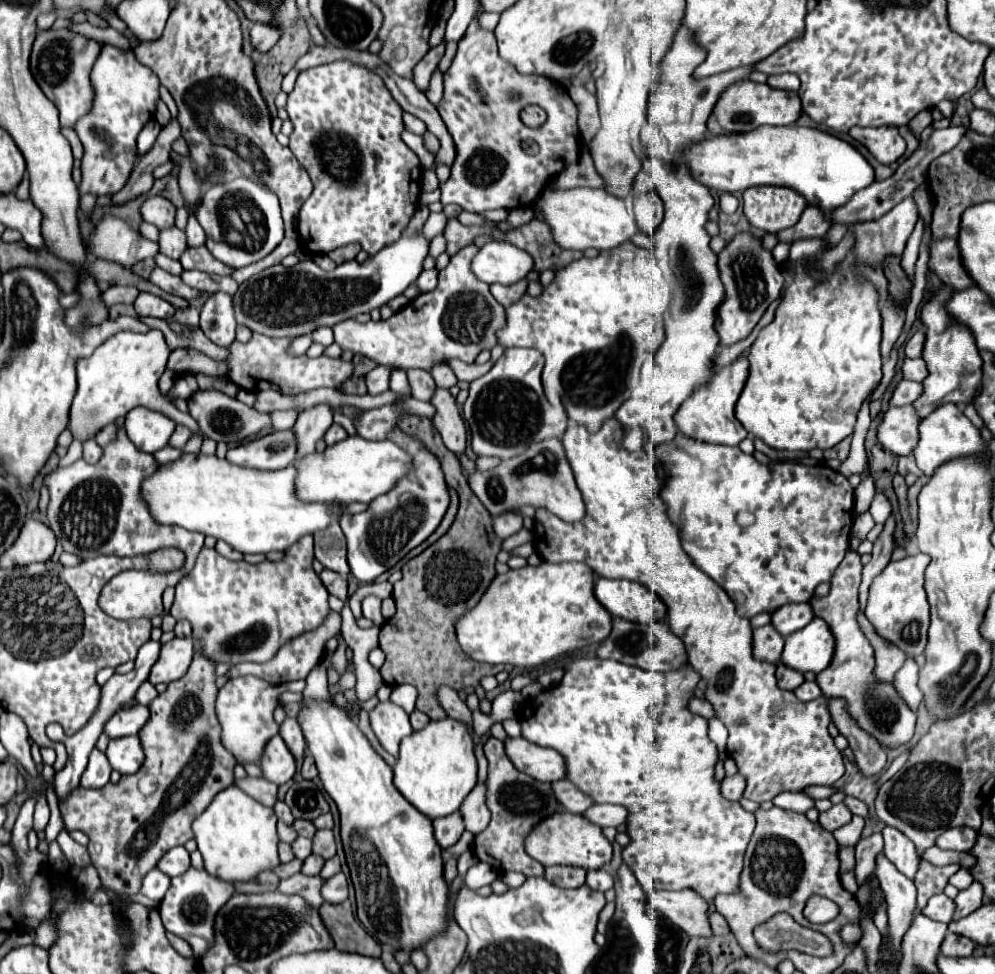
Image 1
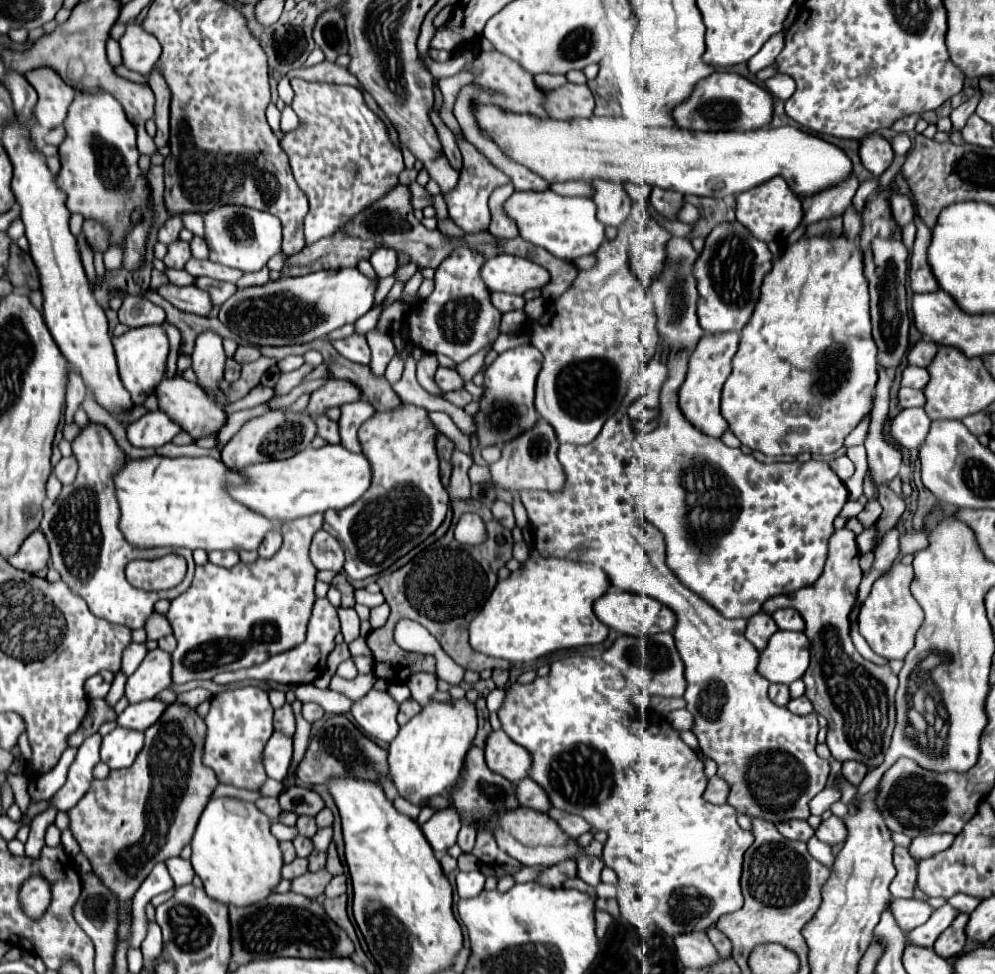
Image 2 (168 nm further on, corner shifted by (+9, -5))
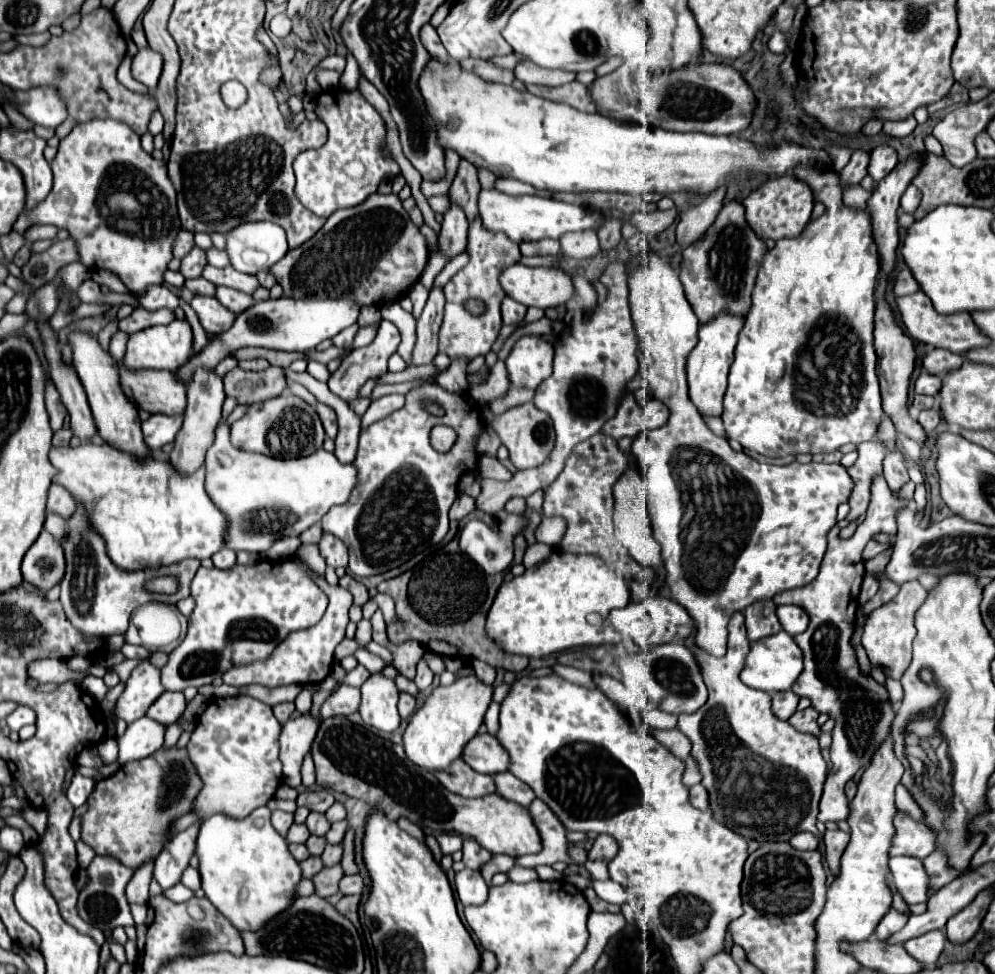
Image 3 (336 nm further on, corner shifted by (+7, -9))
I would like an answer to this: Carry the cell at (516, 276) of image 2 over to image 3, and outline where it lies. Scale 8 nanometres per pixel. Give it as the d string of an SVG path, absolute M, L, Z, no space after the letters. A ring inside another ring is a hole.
M513 264L501 272L499 284L513 300L543 310L565 304L573 296L571 278L557 268L529 268Z

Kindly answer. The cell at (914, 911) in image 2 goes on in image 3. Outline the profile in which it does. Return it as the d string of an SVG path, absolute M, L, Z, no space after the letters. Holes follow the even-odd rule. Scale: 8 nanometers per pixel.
M891 908L891 910L885 914L885 918L879 922L879 926L877 926L877 930L875 930L875 936L877 936L879 940L885 940L885 938L889 938L891 934L899 932L899 930L907 924L907 920L909 920L909 914Z

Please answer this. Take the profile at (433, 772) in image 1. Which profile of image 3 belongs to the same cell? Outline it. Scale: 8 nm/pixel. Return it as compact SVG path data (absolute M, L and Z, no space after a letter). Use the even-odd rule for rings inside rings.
M463 676L451 686L435 688L425 704L411 716L403 732L405 756L433 774L447 770L457 758L461 758L467 742L479 732L483 716L491 704L491 696L493 686L481 684L475 676Z

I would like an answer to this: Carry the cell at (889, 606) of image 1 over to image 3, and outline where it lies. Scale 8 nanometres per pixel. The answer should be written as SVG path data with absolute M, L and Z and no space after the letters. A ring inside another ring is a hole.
M917 580L905 582L905 584L901 584L901 590L897 592L897 596L891 602L875 608L869 614L869 618L865 620L865 626L863 626L865 652L873 664L883 666L887 670L887 676L891 676L895 680L899 680L903 676L903 672L907 670L907 666L911 662L911 642L917 632L913 626L913 618L915 618L917 608L925 600L925 594L927 594L927 590Z

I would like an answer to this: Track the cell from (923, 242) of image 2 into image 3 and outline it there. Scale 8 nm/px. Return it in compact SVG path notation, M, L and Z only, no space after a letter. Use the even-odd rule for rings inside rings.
M903 268L893 284L893 292L895 296L907 296L907 294L915 294L919 292L919 282L913 278L909 268Z

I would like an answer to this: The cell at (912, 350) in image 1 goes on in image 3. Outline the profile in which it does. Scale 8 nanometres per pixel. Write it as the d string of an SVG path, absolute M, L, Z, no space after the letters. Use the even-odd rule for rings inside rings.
M931 350L925 358L923 358L923 370L927 370L929 374L935 376L943 376L949 370L955 370L963 364L963 358L957 354L949 354L949 350Z

